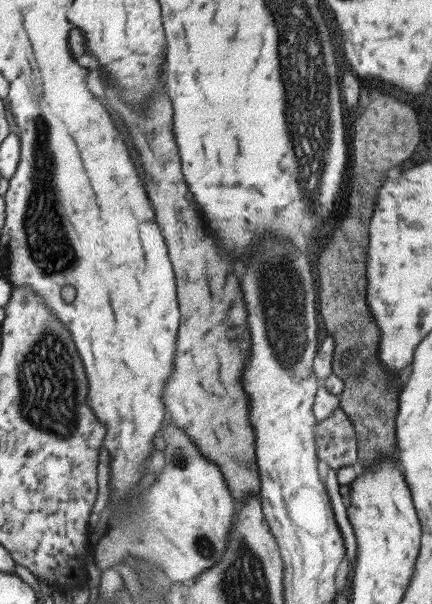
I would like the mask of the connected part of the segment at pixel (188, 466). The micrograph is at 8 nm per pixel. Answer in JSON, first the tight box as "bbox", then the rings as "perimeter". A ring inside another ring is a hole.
{"bbox":[93,417,235,585],"perimeter":[[[170,417],[170,422],[163,422],[163,424],[161,425],[161,429],[159,430],[161,432],[161,435],[163,435],[162,437],[163,440],[166,443],[164,450],[161,451],[163,452],[163,456],[165,459],[165,467],[163,467],[163,470],[161,471],[161,473],[157,473],[155,482],[149,486],[149,488],[147,489],[147,492],[146,493],[144,492],[144,494],[141,494],[141,507],[139,507],[139,511],[137,511],[137,513],[131,513],[129,517],[125,515],[125,519],[121,519],[119,523],[115,524],[114,526],[111,526],[105,532],[105,534],[100,539],[97,540],[93,548],[93,563],[95,563],[99,572],[102,572],[103,570],[115,565],[116,563],[123,561],[129,555],[139,556],[141,558],[145,558],[145,560],[149,560],[149,562],[153,562],[153,564],[157,564],[157,566],[159,566],[159,568],[161,568],[164,571],[166,577],[171,581],[171,583],[174,582],[174,583],[181,583],[181,585],[185,585],[185,583],[193,583],[193,581],[195,581],[195,579],[197,579],[197,577],[199,577],[199,575],[201,575],[201,573],[203,573],[205,569],[209,569],[209,567],[213,567],[213,565],[215,565],[215,563],[217,563],[217,561],[219,561],[219,559],[223,557],[223,551],[225,551],[225,547],[227,547],[227,539],[229,539],[229,531],[231,531],[231,525],[233,525],[233,517],[235,517],[235,503],[232,501],[231,495],[229,495],[229,491],[227,491],[227,485],[225,485],[225,481],[223,481],[223,475],[221,475],[221,472],[219,472],[219,469],[213,463],[210,463],[209,461],[206,461],[203,457],[200,457],[201,453],[197,451],[197,447],[195,447],[193,443],[191,443],[191,439],[187,437],[187,435],[185,435],[185,433],[183,433],[181,429],[177,429],[177,427],[175,427],[175,423],[171,421],[171,417]]]}

